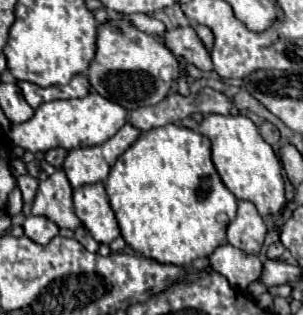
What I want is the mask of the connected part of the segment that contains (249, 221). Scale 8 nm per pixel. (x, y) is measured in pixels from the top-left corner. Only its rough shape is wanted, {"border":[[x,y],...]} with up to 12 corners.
{"border":[[238,201],[228,243],[258,255],[268,227],[250,201]]}

